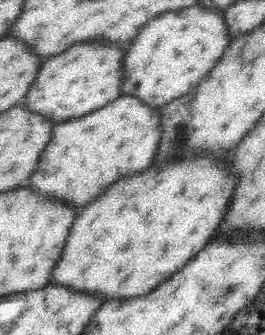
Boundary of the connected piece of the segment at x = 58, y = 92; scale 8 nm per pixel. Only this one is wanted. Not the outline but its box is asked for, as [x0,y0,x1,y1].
[21,41,124,124]

